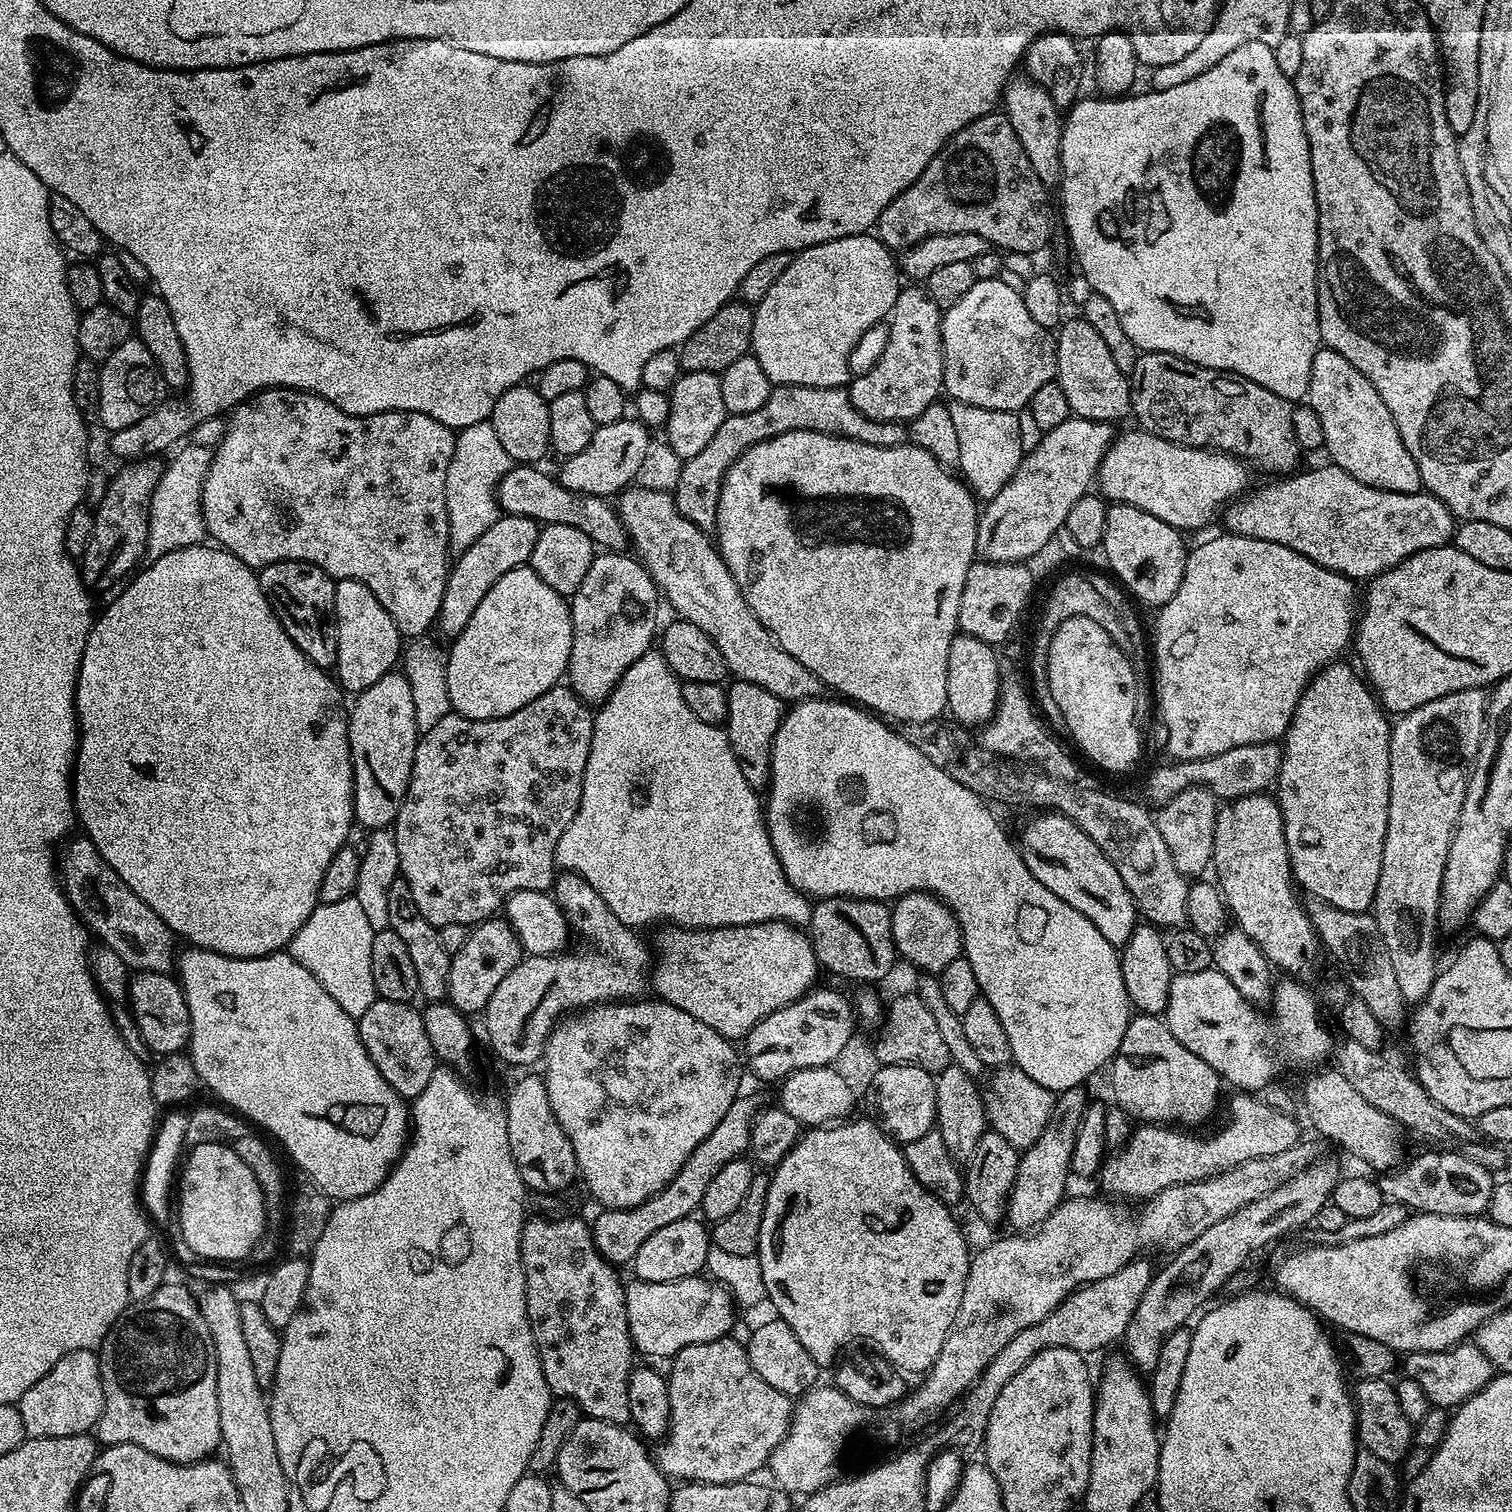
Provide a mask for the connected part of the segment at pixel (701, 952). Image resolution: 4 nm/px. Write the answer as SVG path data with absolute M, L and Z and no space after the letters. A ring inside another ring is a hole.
M783 920L725 928L664 926L660 930L656 948L654 944L655 955L660 957L655 957L650 968L651 991L730 1041L747 1036L759 1020L802 998L817 983L812 941L797 925Z

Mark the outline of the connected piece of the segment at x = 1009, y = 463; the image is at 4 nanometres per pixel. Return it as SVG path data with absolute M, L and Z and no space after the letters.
M953 400L948 404L950 418L954 421L954 431L958 433L959 471L972 490L977 501L987 502L1010 482L1014 470L1022 462L1026 451L1024 436L1020 433L1020 416L1015 412L982 409L981 406L967 405Z

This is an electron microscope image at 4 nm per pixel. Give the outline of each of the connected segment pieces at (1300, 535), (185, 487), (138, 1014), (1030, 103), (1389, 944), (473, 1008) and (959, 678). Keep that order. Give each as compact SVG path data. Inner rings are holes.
M1325 462L1321 468L1312 468L1309 472L1299 472L1277 479L1280 480L1277 484L1264 484L1257 492L1249 491L1231 501L1222 512L1222 520L1224 516L1224 524L1228 527L1225 529L1233 536L1262 538L1262 542L1290 546L1290 550L1298 550L1298 554L1310 558L1310 562L1318 562L1318 566L1326 566L1326 570L1334 570L1353 582L1367 581L1422 550L1445 547L1453 539L1452 512L1429 492L1421 490L1398 494L1378 490L1358 482L1358 478L1346 474L1346 470L1331 462Z
M191 442L181 445L176 451L174 458L160 473L158 486L155 487L148 508L145 555L151 561L174 550L203 543L207 537L204 516L201 514L201 496L213 451Z
M136 972L128 985L127 1003L152 1054L168 1056L171 1052L184 1052L189 1047L192 1038L190 1010L183 988L169 973Z
M1013 78L1005 87L1002 111L1010 126L1014 126L1014 134L1018 134L1018 142L1022 142L1026 158L1030 158L1030 166L1034 166L1034 174L1038 174L1045 186L1059 185L1062 170L1062 112L1050 94L1046 94L1046 90L1032 80Z
M1471 688L1458 690L1454 694L1446 694L1442 698L1434 698L1434 702L1426 702L1426 706L1418 706L1414 710L1403 713L1400 721L1392 724L1390 734L1390 806L1388 807L1388 821L1386 822L1386 838L1382 850L1382 870L1378 874L1378 890L1372 899L1370 909L1373 918L1378 922L1378 934L1382 934L1382 942L1386 946L1386 954L1390 954L1390 966L1394 966L1394 979L1398 982L1398 990L1402 990L1405 1005L1415 1006L1423 1002L1430 992L1438 975L1436 968L1436 932L1438 933L1438 917L1440 915L1440 887L1444 877L1446 858L1452 841L1452 831L1456 829L1458 818L1462 814L1462 802L1466 798L1468 774L1471 769L1480 744L1484 741L1484 730L1488 718L1488 696L1485 689Z
M489 918L481 920L469 931L466 946L462 950L452 953L450 966L450 986L448 987L447 1001L459 1012L465 1014L483 1013L490 1002L490 994L494 994L498 982L514 970L522 959L522 949L514 930L508 925L507 919Z
M958 634L950 642L948 677L946 678L946 694L948 695L946 712L957 725L977 724L977 726L983 726L996 713L996 704L1000 701L1000 685L1002 683L996 652L997 649L993 645L982 642L973 636Z

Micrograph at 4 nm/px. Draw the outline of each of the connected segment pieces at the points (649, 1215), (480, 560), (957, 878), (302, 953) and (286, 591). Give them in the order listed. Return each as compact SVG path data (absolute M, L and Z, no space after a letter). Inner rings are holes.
M744 1094L737 1095L730 1110L726 1110L726 1115L718 1121L718 1126L714 1126L714 1130L710 1130L710 1134L706 1134L706 1138L702 1142L698 1142L698 1146L694 1146L694 1154L690 1154L690 1158L686 1158L686 1162L678 1170L678 1174L674 1174L672 1181L662 1191L633 1208L604 1208L600 1210L596 1221L593 1219L590 1224L592 1241L596 1249L608 1259L609 1264L613 1266L631 1265L633 1258L638 1254L638 1246L642 1246L642 1242L646 1242L646 1238L650 1238L650 1234L662 1230L662 1226L670 1226L670 1222L689 1219L699 1209L702 1198L710 1186L710 1181L714 1179L714 1174L718 1174L718 1170L722 1170L722 1166L726 1166L726 1162L741 1159L749 1151L748 1139L752 1129L752 1120L756 1117L756 1113L761 1111L761 1108L762 1104L759 1104L754 1097L744 1096Z
M501 514L494 522L494 526L490 526L490 530L482 534L482 538L478 538L466 551L455 557L448 570L448 581L440 607L438 632L440 628L441 634L448 636L447 638L454 638L460 633L466 622L470 622L474 610L478 610L478 602L482 602L486 590L490 590L490 586L494 586L494 582L502 578L502 574L527 565L531 561L534 542L538 542L540 529L541 525L525 516Z
M817 698L801 700L793 703L780 720L778 730L772 743L772 761L766 793L766 823L768 837L776 851L778 862L782 866L784 876L798 892L809 898L825 900L831 896L853 896L856 900L878 900L892 902L908 892L928 892L937 896L947 908L956 915L960 927L960 943L962 956L970 962L970 970L974 970L974 978L978 978L980 996L990 1006L994 1006L994 1014L998 1014L998 1022L1002 1022L1002 1030L1006 1030L1006 1038L1010 1038L1012 1051L1011 1063L1024 1071L1031 1079L1046 1091L1059 1094L1071 1088L1081 1087L1100 1067L1107 1065L1116 1055L1122 1042L1122 1034L1126 1034L1128 1021L1134 1015L1134 1009L1128 1003L1126 982L1122 982L1120 969L1120 952L1117 945L1106 942L1102 938L1098 926L1090 922L1074 906L1066 906L1058 894L1046 890L1034 874L1026 866L1020 856L1019 847L1008 841L1002 825L996 821L989 805L974 790L962 786L946 770L934 766L922 750L918 750L899 732L894 732L883 719L865 709L840 698Z
M350 895L342 898L342 902L317 903L310 918L306 918L306 922L302 922L298 934L294 934L286 951L289 956L302 962L302 966L306 966L306 970L310 970L310 974L314 974L314 978L318 978L318 982L322 982L322 990L326 990L326 994L330 994L330 998L334 998L334 1002L338 1002L338 1006L342 1006L342 1010L346 1010L346 1014L358 1018L362 1014L366 1014L366 1010L370 1010L370 1006L378 998L374 986L374 970L370 970L370 946L373 935L366 913L362 911L362 905L358 903L355 895Z
M283 560L259 569L260 585L286 634L319 668L328 670L335 665L338 654L336 633L336 607L334 594L336 580L327 576L321 568L301 560Z

